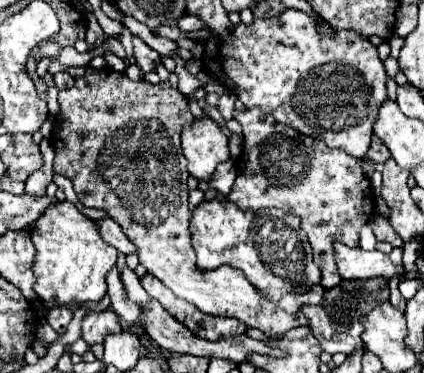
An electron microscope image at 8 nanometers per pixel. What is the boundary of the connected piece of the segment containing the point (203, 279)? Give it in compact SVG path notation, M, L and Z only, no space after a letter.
M88 68L82 80L70 90L58 94L60 114L54 120L52 144L56 158L54 170L72 180L78 200L88 208L106 208L110 218L124 230L130 242L138 248L140 264L154 274L164 286L168 286L178 298L192 302L198 310L214 316L232 316L246 326L262 330L266 336L284 334L294 326L308 326L308 318L302 310L288 314L276 302L264 298L256 286L236 268L220 266L216 270L200 270L194 266L194 250L190 244L188 226L188 170L186 158L180 148L182 128L194 122L188 100L172 88L168 82L150 84L146 80L130 80L124 72L94 70Z

